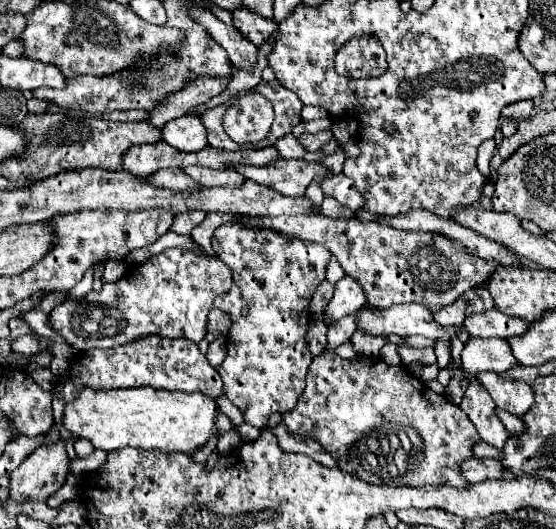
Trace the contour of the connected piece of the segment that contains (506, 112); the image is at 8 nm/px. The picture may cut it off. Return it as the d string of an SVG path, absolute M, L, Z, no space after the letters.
M520 101L520 103L514 103L514 105L508 105L502 109L502 117L504 119L510 119L510 121L520 121L520 119L526 119L534 113L534 105L532 101Z

